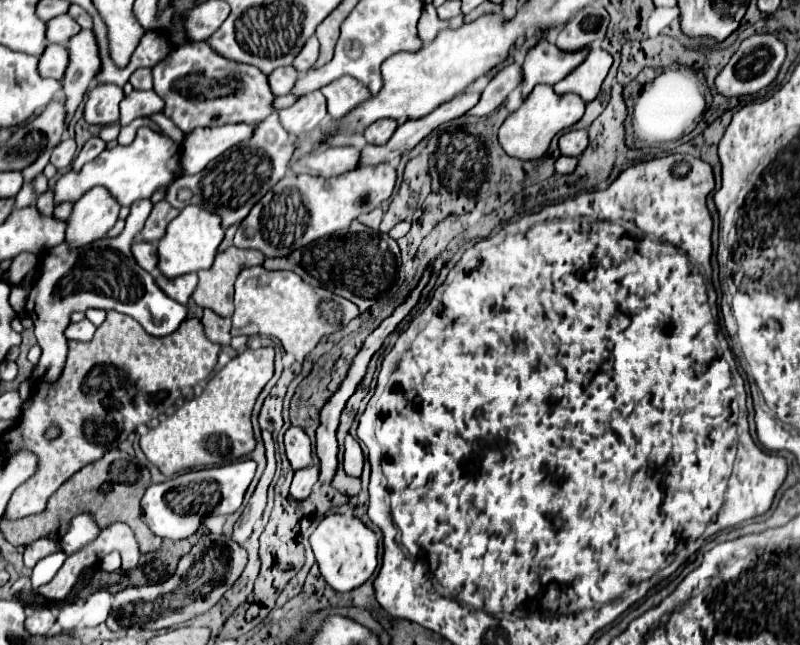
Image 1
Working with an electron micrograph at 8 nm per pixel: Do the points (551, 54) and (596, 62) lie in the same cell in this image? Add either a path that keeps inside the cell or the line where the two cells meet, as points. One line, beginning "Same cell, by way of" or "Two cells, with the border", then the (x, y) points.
Two cells, with the border (553, 86), (568, 76), (574, 68), (582, 64), (588, 57), (590, 48)

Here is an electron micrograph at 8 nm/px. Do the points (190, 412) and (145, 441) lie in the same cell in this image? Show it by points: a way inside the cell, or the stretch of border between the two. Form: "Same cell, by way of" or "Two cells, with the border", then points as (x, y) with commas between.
Same cell, by way of (190, 438), (172, 446)

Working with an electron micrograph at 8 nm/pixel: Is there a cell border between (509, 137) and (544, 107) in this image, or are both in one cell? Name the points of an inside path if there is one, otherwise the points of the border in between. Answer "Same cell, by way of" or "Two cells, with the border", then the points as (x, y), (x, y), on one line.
Same cell, by way of (534, 131)

